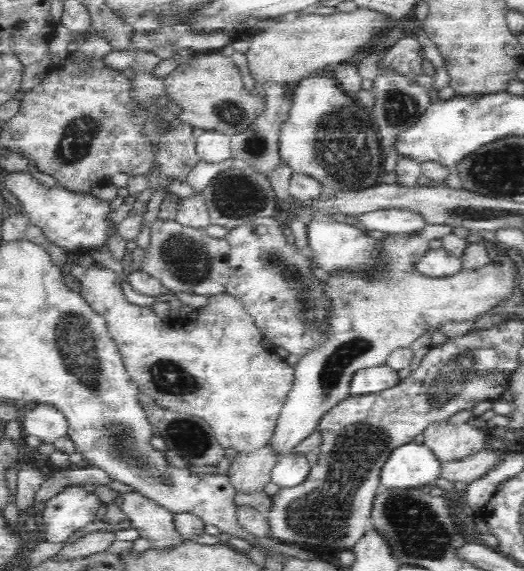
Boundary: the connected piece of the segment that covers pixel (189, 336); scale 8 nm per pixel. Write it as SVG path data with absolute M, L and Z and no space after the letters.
M76 265L72 267L71 273L81 284L79 293L106 318L110 332L122 350L127 374L143 394L156 399L159 405L167 409L186 411L204 419L225 449L259 449L270 441L287 393L291 391L294 367L288 365L274 350L261 346L264 337L255 327L252 317L247 315L239 298L227 293L210 298L208 305L199 309L196 320L189 322L189 329L185 329L181 317L159 319L151 306L131 304L123 294L117 273L105 266L84 268Z

